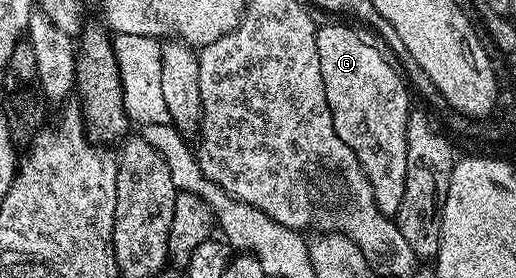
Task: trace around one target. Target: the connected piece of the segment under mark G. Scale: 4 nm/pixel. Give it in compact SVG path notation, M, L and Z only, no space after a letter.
M340 20L317 25L316 43L322 84L326 88L326 104L334 120L334 132L338 132L338 137L356 153L371 180L378 208L383 214L395 216L398 204L402 204L402 192L406 192L409 87L405 75L393 65L389 55L375 41L367 42L355 28L355 25Z

